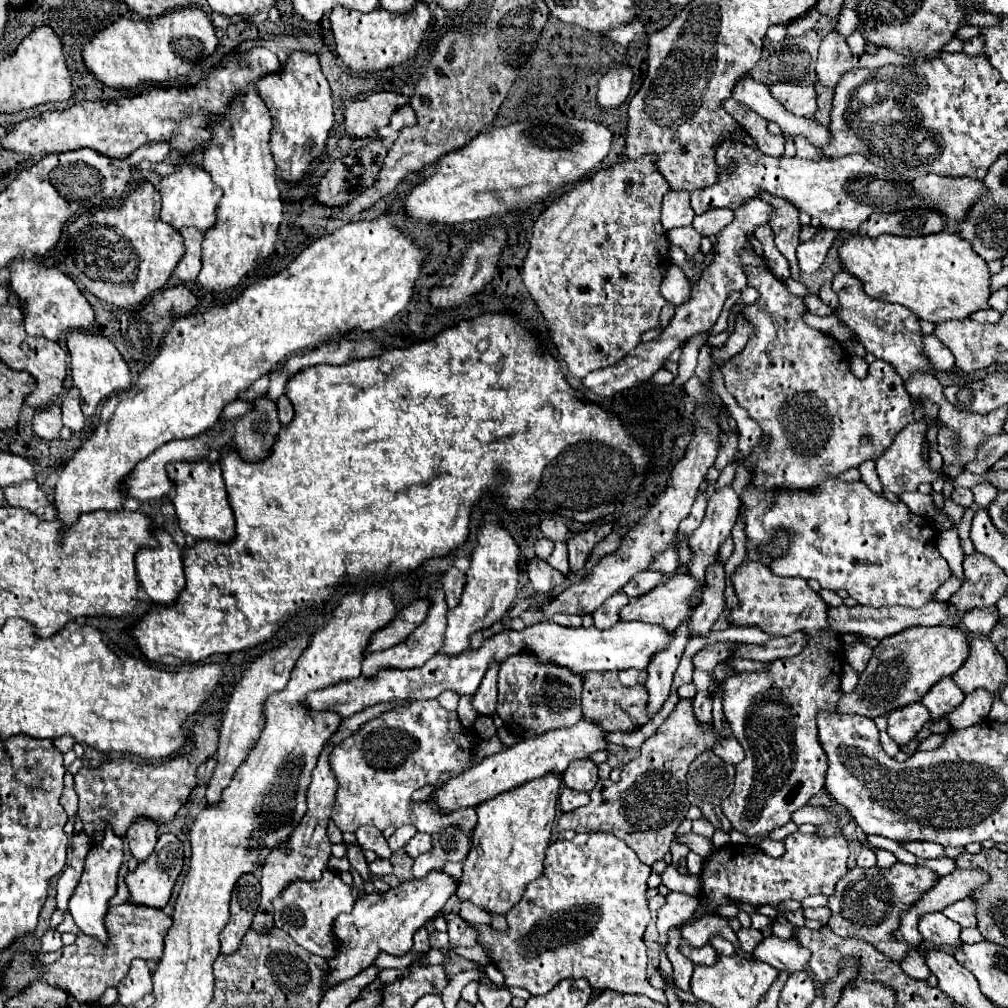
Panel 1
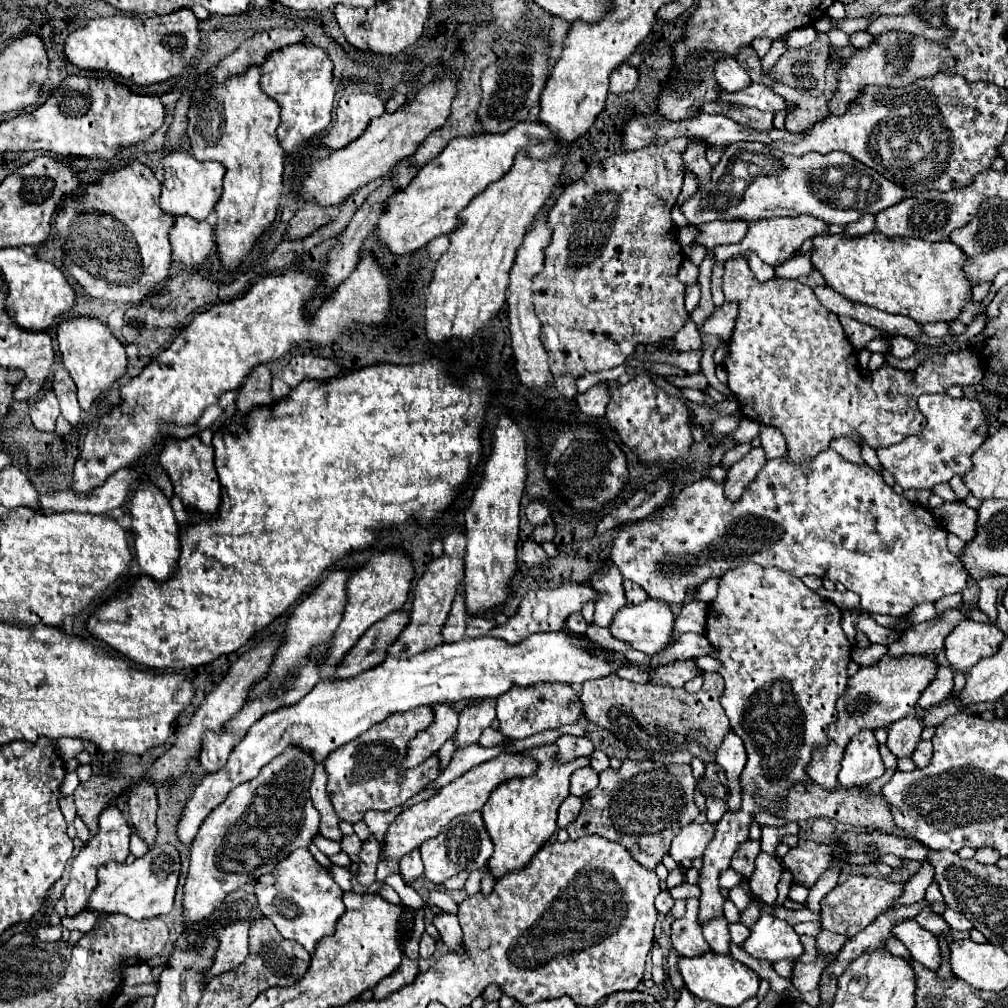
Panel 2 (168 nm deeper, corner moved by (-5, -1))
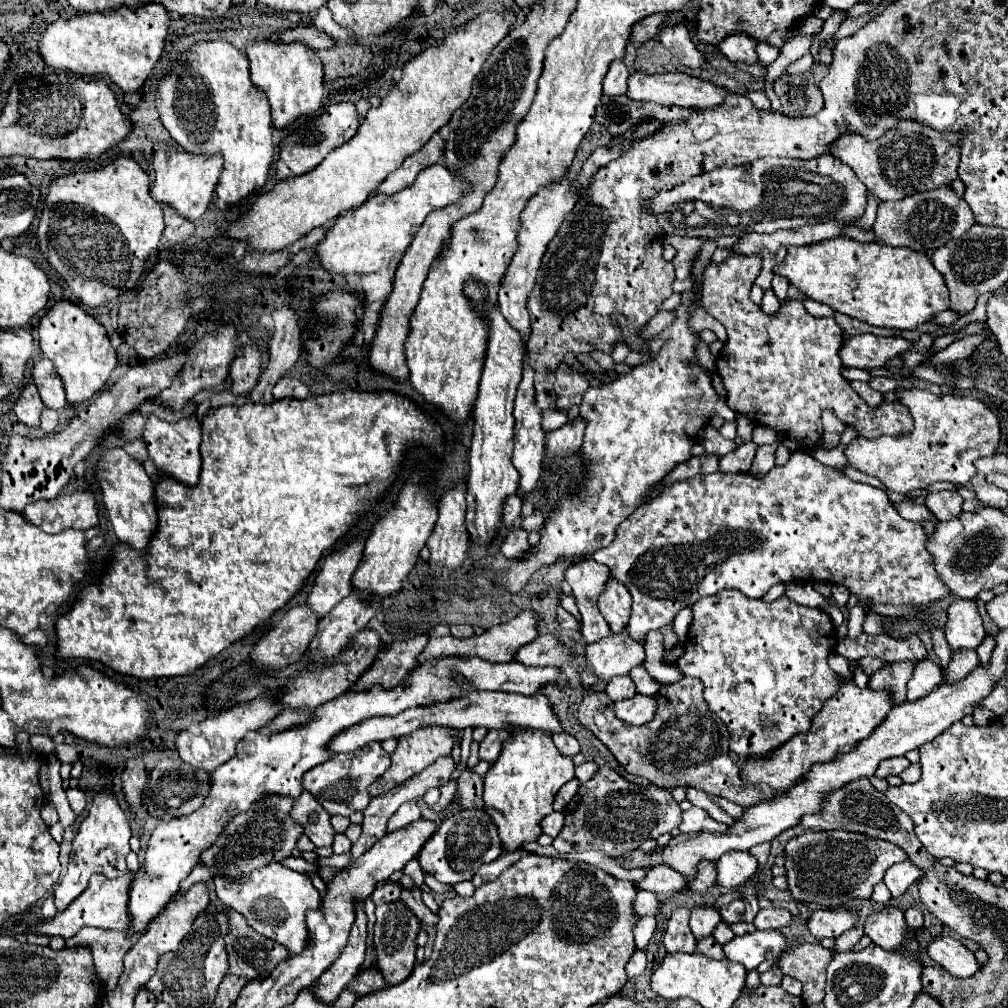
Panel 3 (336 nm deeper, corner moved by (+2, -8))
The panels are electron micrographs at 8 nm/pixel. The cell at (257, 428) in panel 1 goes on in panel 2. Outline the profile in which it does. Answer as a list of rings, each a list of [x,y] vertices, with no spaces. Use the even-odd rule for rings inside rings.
[[[258,365],[258,369],[252,369],[252,373],[246,377],[244,385],[240,385],[238,397],[236,397],[236,405],[242,415],[246,415],[248,411],[252,411],[256,407],[270,405],[274,401],[274,397],[270,393],[270,379],[272,377],[270,377],[270,371],[266,365]]]

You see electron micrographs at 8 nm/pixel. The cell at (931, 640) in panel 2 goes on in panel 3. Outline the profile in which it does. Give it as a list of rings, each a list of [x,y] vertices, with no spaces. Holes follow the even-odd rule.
[[[903,660],[903,662],[893,662],[893,664],[885,664],[879,672],[875,672],[869,680],[871,688],[889,688],[893,692],[893,700],[895,704],[903,704],[905,702],[905,688],[909,678],[913,676],[915,664],[919,660]]]

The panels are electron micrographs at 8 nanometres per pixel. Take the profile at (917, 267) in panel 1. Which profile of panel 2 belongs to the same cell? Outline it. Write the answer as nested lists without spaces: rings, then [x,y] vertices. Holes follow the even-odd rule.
[[[878,231],[862,237],[816,235],[812,239],[812,267],[820,271],[828,287],[862,305],[876,307],[892,315],[904,315],[916,323],[954,321],[970,301],[970,281],[962,271],[966,255],[950,243],[930,243],[924,239],[888,239]]]

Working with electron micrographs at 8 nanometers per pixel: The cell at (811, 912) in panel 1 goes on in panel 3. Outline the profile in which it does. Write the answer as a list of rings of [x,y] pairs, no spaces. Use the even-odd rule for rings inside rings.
[[[769,908],[769,910],[759,910],[755,916],[753,924],[757,930],[769,930],[769,928],[785,928],[793,922],[793,916],[785,908]]]

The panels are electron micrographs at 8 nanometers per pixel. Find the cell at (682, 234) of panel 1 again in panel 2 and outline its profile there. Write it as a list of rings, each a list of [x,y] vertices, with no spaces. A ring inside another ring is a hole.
[[[686,259],[680,267],[680,273],[678,273],[678,279],[684,283],[684,285],[696,285],[698,283],[698,267]]]

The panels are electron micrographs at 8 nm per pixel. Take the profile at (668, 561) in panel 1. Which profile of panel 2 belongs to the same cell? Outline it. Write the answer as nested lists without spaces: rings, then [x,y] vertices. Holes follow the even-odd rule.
[[[826,449],[826,451],[820,451],[812,461],[806,461],[806,463],[800,463],[800,465],[794,465],[790,461],[786,461],[786,457],[780,457],[780,459],[770,459],[766,463],[766,467],[756,475],[754,481],[750,481],[746,487],[744,487],[744,493],[742,497],[732,503],[724,497],[724,481],[722,483],[716,483],[712,481],[710,477],[704,477],[700,481],[694,481],[690,485],[686,485],[674,499],[668,507],[664,507],[658,515],[654,515],[652,519],[640,519],[640,521],[634,521],[634,523],[624,523],[618,531],[618,535],[614,537],[614,543],[612,543],[612,549],[610,549],[610,561],[620,569],[620,573],[624,575],[624,579],[630,579],[634,581],[636,585],[640,585],[650,599],[656,599],[656,601],[664,601],[666,605],[676,605],[676,603],[682,603],[686,599],[688,593],[692,593],[694,589],[698,589],[706,579],[710,577],[716,577],[720,579],[722,573],[726,573],[726,569],[734,569],[738,565],[742,565],[744,561],[752,561],[760,567],[778,567],[794,577],[806,577],[806,575],[816,575],[820,579],[830,579],[834,583],[844,583],[846,589],[854,591],[860,595],[860,607],[868,613],[878,613],[878,615],[894,615],[894,617],[902,617],[906,615],[914,605],[918,603],[934,603],[938,599],[942,599],[944,595],[952,595],[952,593],[960,593],[964,587],[966,587],[966,571],[960,563],[960,559],[956,555],[952,555],[948,551],[948,545],[946,545],[946,529],[932,517],[932,513],[922,507],[922,505],[916,505],[916,503],[910,503],[906,501],[902,495],[894,493],[892,487],[888,487],[882,479],[882,475],[878,471],[874,471],[872,467],[868,465],[856,465],[856,463],[850,463],[846,461],[842,455],[838,455],[836,451],[832,449]]]

